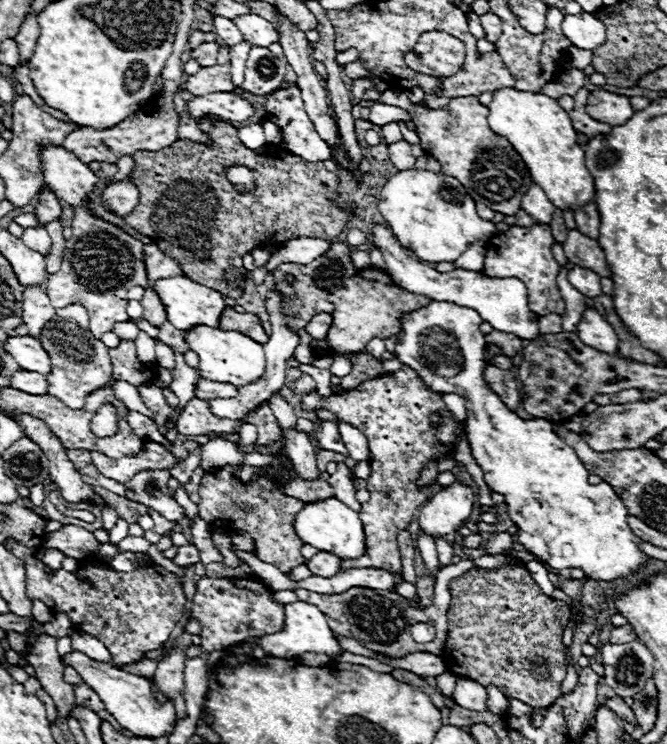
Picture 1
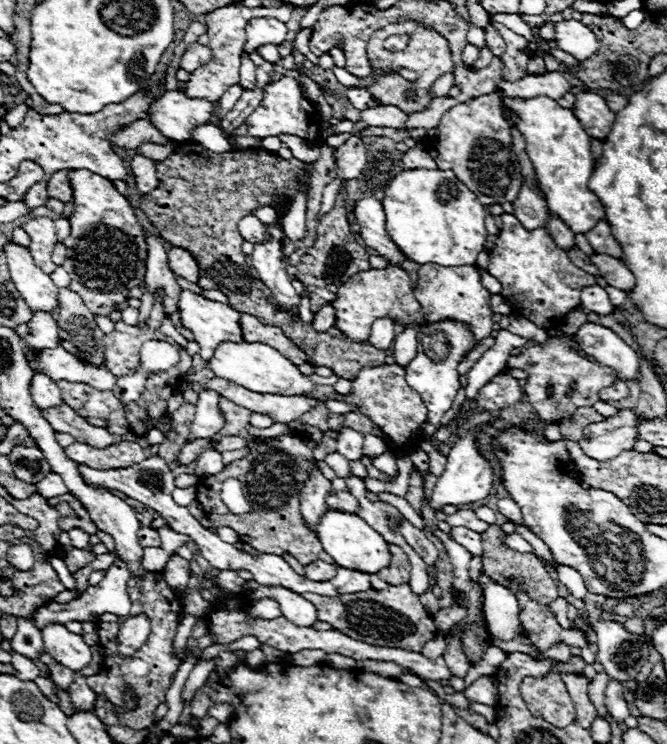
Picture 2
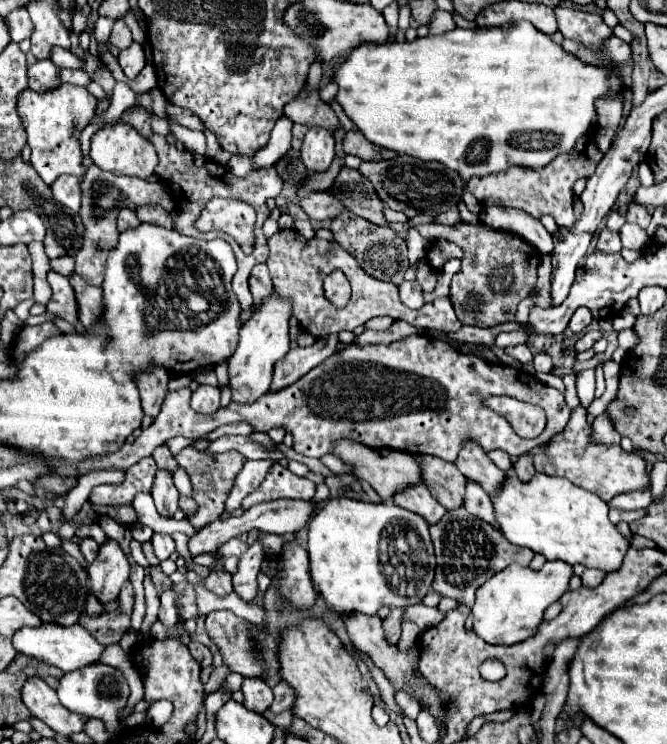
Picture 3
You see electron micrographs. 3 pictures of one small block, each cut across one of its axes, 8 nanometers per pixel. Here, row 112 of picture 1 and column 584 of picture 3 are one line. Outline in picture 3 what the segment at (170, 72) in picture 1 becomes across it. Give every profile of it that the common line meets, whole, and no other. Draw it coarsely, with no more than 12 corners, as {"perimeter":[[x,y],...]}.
{"perimeter":[[580,138],[540,170],[470,178],[482,206],[576,222],[572,186],[604,154]]}

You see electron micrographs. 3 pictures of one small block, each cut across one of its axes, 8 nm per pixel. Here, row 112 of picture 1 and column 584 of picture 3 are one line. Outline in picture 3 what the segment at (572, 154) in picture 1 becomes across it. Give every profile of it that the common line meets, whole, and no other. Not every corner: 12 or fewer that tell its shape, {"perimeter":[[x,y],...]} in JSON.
{"perimeter":[[512,474],[502,534],[546,560],[622,566],[608,504],[566,478]]}

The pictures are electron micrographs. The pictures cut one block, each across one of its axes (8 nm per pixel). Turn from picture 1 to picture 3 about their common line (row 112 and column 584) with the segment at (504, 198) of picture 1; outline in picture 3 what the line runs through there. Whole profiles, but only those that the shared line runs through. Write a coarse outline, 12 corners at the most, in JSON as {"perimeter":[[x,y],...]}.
{"perimeter":[[586,408],[534,456],[604,502],[650,488],[646,460],[592,440]]}

